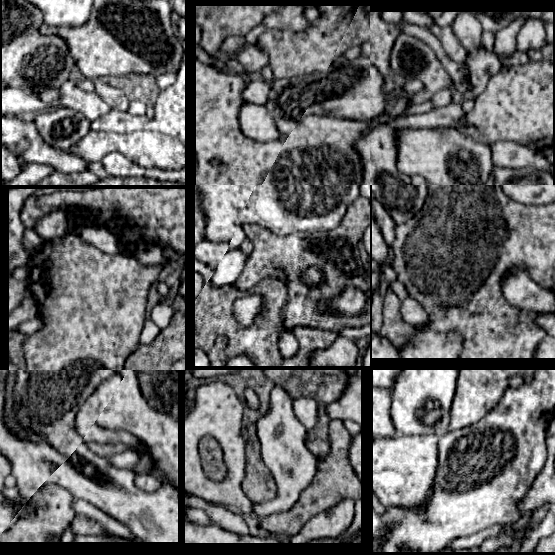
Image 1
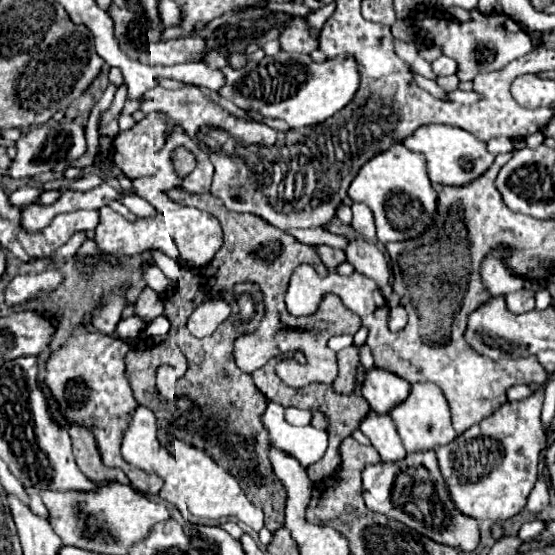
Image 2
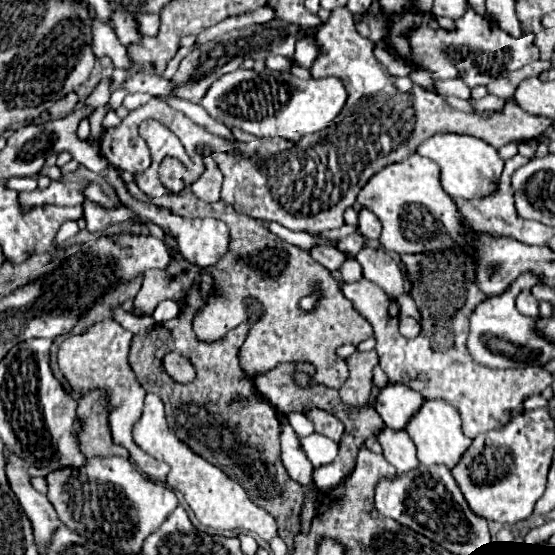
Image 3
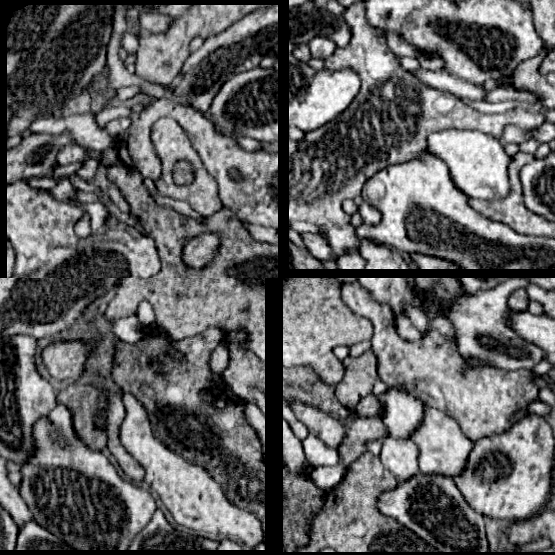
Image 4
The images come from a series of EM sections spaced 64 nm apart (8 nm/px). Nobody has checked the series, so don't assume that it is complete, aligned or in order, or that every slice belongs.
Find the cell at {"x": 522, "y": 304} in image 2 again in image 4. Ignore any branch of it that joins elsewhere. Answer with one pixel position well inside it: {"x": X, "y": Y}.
{"x": 520, "y": 301}

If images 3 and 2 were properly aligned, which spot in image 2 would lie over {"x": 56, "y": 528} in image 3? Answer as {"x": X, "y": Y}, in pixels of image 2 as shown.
{"x": 49, "y": 543}

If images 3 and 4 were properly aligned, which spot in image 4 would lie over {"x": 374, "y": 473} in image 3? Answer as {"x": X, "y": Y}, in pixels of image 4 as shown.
{"x": 371, "y": 474}

